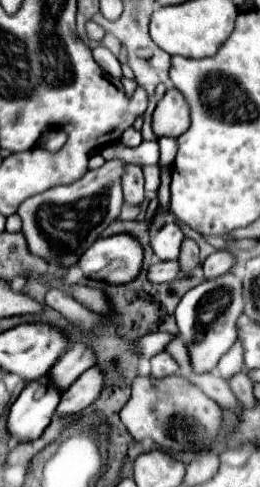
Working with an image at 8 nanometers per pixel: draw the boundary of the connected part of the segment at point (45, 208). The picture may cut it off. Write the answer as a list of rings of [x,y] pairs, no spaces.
[[[107,161],[101,169],[87,171],[71,185],[59,185],[23,201],[17,215],[23,219],[21,231],[29,241],[29,251],[49,261],[53,267],[73,267],[85,249],[89,249],[101,237],[103,229],[119,217],[123,205],[123,167],[123,161]]]

